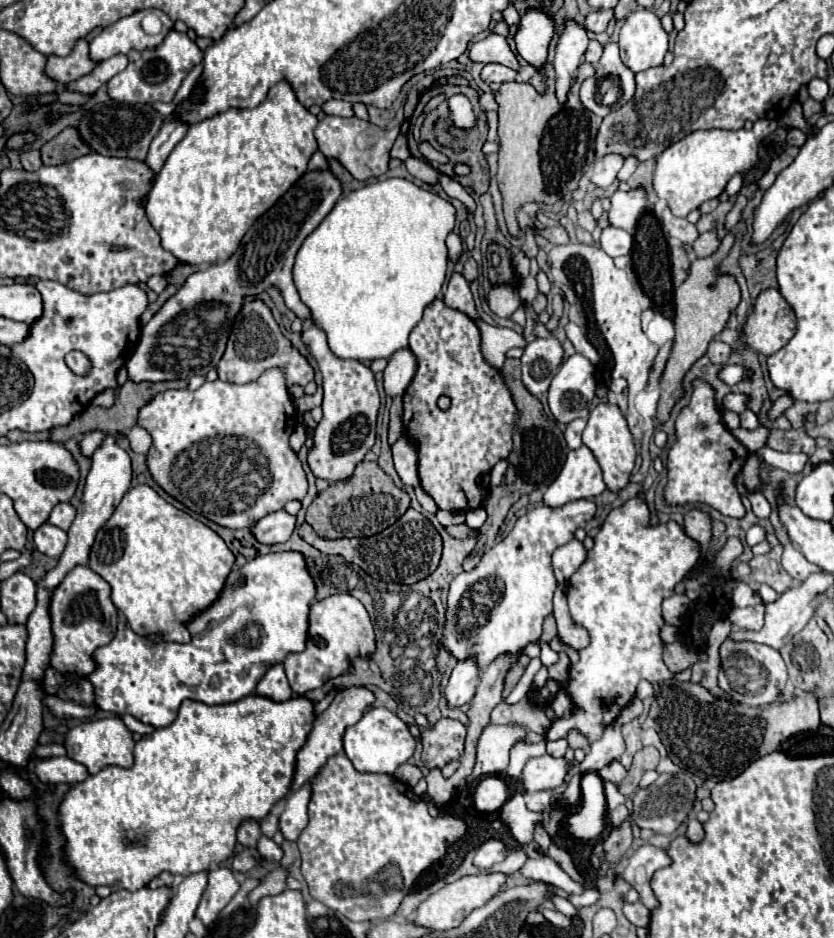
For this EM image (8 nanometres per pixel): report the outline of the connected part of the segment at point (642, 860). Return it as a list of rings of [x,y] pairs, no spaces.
[[[643,845],[629,857],[629,861],[623,867],[619,867],[619,877],[623,877],[631,887],[637,889],[641,903],[647,909],[655,909],[659,903],[649,887],[649,881],[657,869],[667,867],[669,863],[671,859],[667,851],[653,845]]]

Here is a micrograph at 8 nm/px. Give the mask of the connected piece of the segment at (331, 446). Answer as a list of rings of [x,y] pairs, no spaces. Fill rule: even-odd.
[[[317,327],[303,331],[311,355],[317,359],[323,375],[323,419],[313,431],[313,447],[307,453],[307,463],[317,479],[345,481],[353,475],[357,463],[375,443],[375,421],[379,411],[379,393],[375,377],[361,361],[349,361],[333,355],[325,341],[325,333]]]

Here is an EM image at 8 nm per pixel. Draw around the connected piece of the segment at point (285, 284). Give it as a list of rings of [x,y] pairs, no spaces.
[[[307,171],[263,217],[259,217],[255,221],[255,225],[243,237],[235,255],[231,255],[231,259],[227,259],[225,263],[209,265],[205,271],[193,273],[185,281],[185,285],[141,329],[137,349],[135,349],[133,357],[127,361],[129,379],[133,379],[133,381],[169,381],[169,379],[189,379],[193,375],[207,375],[207,371],[211,371],[219,363],[219,359],[225,351],[225,341],[229,337],[233,319],[241,309],[243,299],[247,295],[255,297],[261,291],[269,289],[271,285],[277,285],[281,289],[285,305],[297,317],[311,319],[309,307],[299,299],[299,293],[293,285],[293,261],[295,261],[295,255],[297,255],[301,243],[305,241],[305,237],[325,219],[325,215],[333,209],[339,195],[341,195],[341,183],[331,175],[331,171]]]

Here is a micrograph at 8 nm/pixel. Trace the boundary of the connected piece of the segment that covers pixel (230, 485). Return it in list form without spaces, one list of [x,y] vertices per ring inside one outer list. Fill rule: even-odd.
[[[273,367],[273,369],[267,369],[257,381],[251,381],[251,383],[245,383],[245,385],[235,385],[235,383],[225,383],[225,381],[213,381],[213,383],[203,383],[197,391],[187,391],[187,389],[175,389],[175,391],[163,391],[163,393],[157,393],[153,397],[153,401],[149,401],[149,405],[141,407],[141,413],[139,413],[139,419],[137,423],[149,431],[149,435],[153,437],[153,445],[147,453],[147,467],[149,467],[149,473],[151,477],[155,479],[155,483],[165,491],[169,493],[173,499],[177,499],[179,503],[183,503],[187,509],[207,517],[209,521],[221,525],[221,527],[227,527],[227,529],[247,529],[251,527],[255,521],[259,521],[263,515],[267,513],[273,513],[273,511],[279,511],[283,509],[283,505],[291,499],[295,501],[301,501],[305,495],[307,495],[307,479],[305,479],[305,471],[301,467],[301,461],[297,459],[295,451],[289,447],[289,435],[293,431],[293,425],[295,425],[295,405],[291,401],[291,395],[287,391],[287,385],[285,385],[285,369],[281,367]],[[241,457],[249,457],[249,463],[243,463]],[[267,467],[269,471],[269,479],[261,479],[261,469]]]

